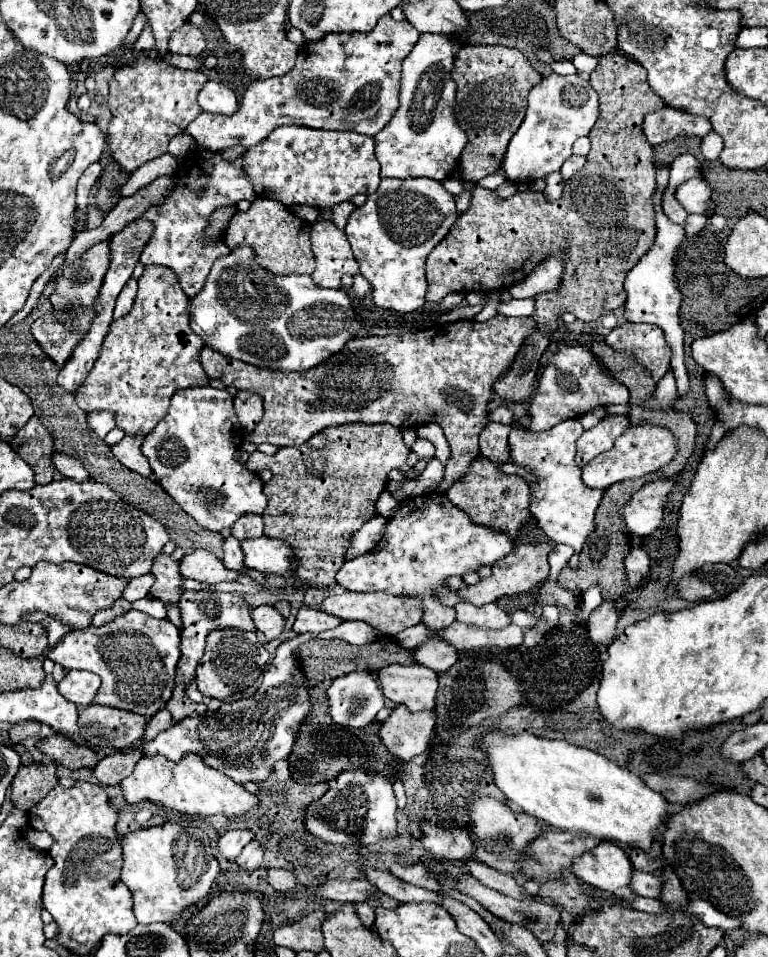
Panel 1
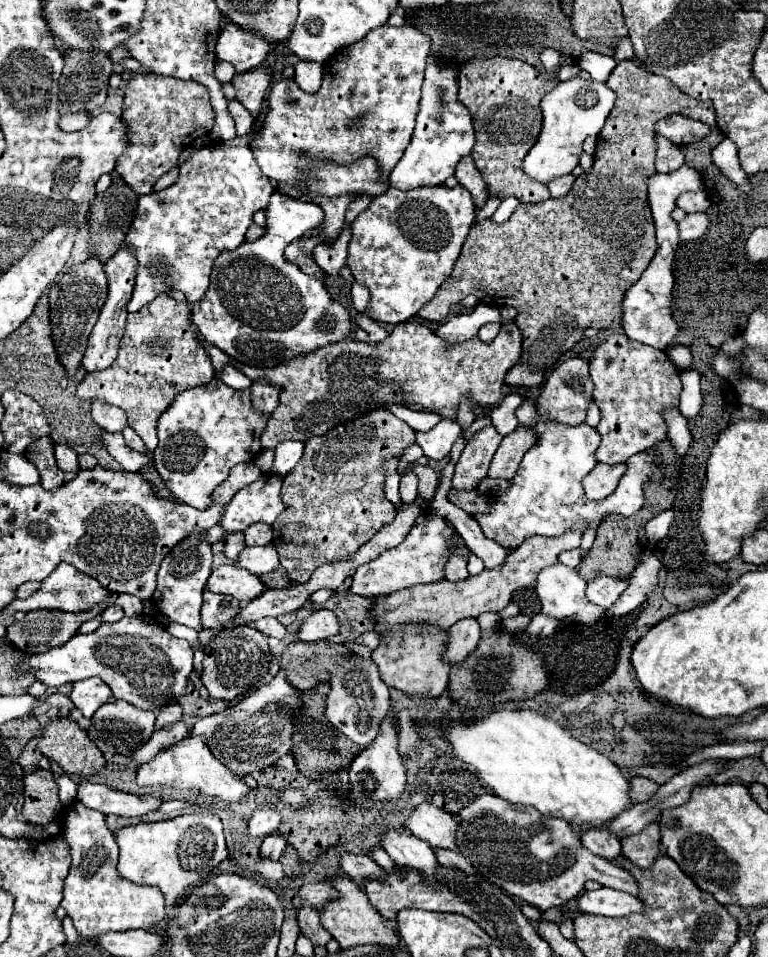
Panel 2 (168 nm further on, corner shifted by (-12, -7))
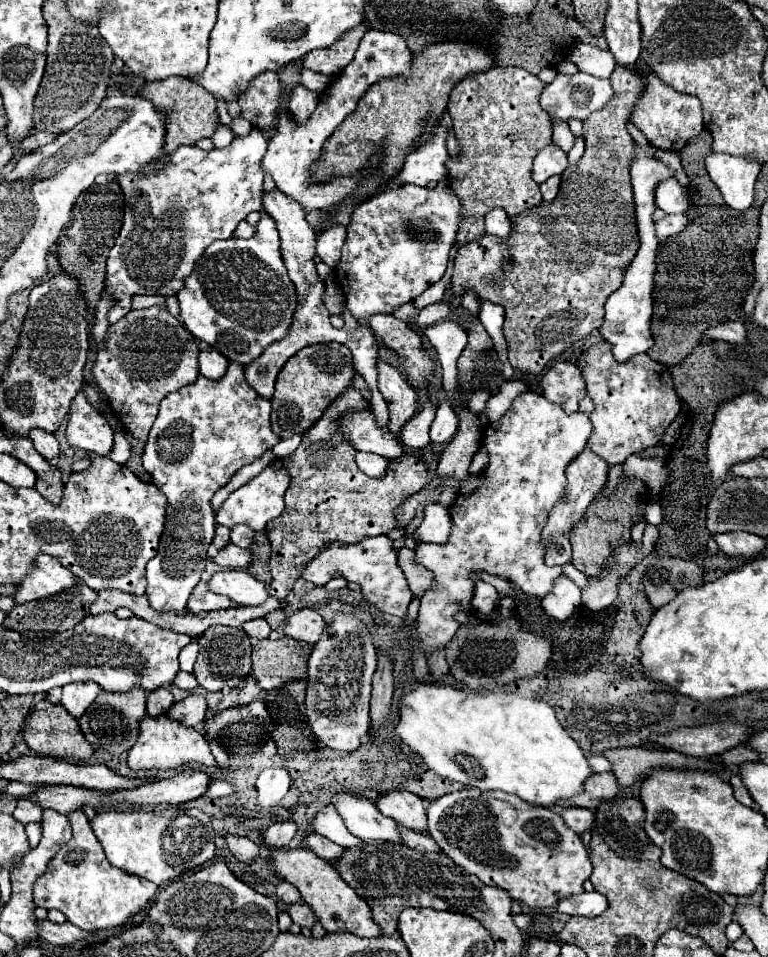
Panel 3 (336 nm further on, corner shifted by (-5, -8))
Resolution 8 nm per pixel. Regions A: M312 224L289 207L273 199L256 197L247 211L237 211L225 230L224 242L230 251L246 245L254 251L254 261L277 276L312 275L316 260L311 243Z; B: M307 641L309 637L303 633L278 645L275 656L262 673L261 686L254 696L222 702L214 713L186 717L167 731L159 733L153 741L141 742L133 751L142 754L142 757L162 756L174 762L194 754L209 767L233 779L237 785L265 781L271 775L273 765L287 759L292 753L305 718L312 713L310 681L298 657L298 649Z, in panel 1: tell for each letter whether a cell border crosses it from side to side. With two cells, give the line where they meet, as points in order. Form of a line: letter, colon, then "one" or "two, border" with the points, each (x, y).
A: one
B: one

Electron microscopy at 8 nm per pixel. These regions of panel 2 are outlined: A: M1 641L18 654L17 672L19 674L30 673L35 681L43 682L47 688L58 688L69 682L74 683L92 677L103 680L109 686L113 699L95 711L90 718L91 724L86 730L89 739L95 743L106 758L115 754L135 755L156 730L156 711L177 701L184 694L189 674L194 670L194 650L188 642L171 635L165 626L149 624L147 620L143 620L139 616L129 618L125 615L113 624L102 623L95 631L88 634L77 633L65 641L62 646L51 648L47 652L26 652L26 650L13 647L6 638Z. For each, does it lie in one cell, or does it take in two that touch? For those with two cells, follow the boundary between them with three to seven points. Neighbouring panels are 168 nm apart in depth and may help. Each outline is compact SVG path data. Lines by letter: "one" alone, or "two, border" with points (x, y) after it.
A: two, border (113, 698), (122, 698), (142, 709), (155, 711)

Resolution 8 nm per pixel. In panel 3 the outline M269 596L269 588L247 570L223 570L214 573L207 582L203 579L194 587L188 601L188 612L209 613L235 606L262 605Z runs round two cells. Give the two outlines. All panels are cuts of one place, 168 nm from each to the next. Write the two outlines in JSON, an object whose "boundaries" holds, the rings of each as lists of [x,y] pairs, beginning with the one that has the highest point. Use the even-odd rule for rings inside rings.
{"boundaries":[[[[223,570],[207,579],[212,593],[228,596],[235,606],[262,605],[269,596],[269,588],[247,570]]],[[[203,579],[192,590],[187,608],[188,612],[197,614],[223,610],[233,606],[234,604],[228,596],[212,593],[207,582]]]]}

